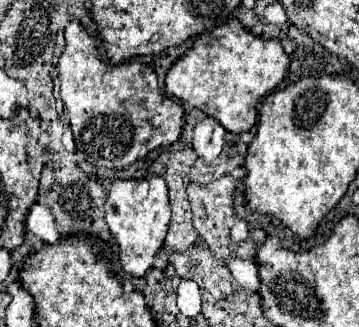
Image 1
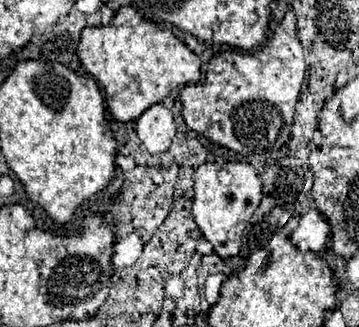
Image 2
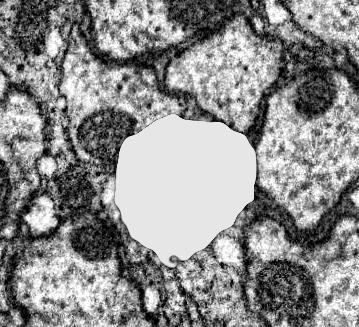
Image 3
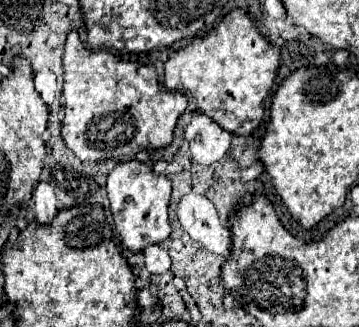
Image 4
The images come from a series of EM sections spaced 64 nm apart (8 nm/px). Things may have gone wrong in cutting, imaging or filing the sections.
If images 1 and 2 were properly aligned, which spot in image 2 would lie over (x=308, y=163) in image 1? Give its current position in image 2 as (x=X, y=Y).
(x=55, y=152)

